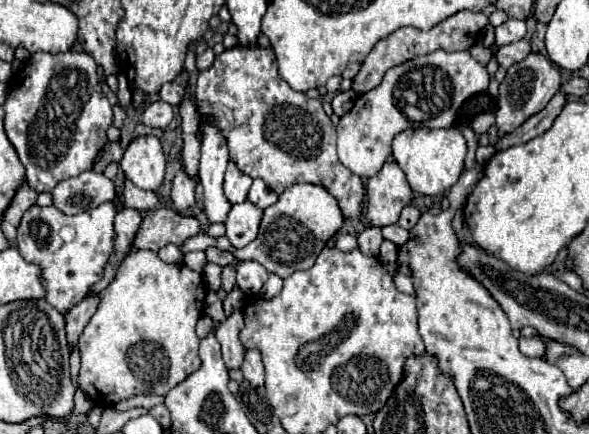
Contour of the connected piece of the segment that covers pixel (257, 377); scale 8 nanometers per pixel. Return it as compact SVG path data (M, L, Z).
M247 350L245 352L245 360L243 360L243 366L241 366L241 372L243 372L243 378L259 388L263 386L263 362L261 362L261 354L259 350Z

